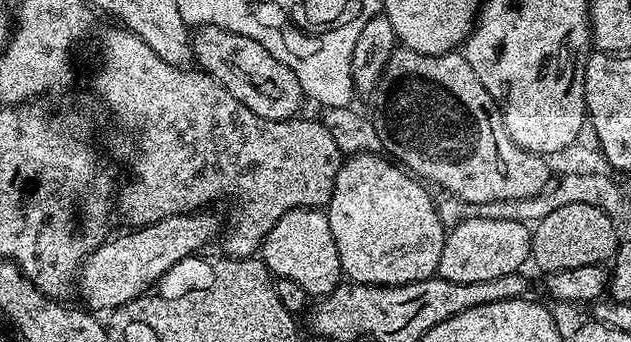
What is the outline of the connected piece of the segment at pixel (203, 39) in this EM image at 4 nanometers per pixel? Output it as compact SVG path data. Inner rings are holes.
M208 24L196 27L191 37L193 60L202 71L209 73L229 94L233 94L253 114L270 120L290 120L302 104L305 97L297 74L285 62L277 62L261 42L245 38L245 34L233 34L219 26Z

